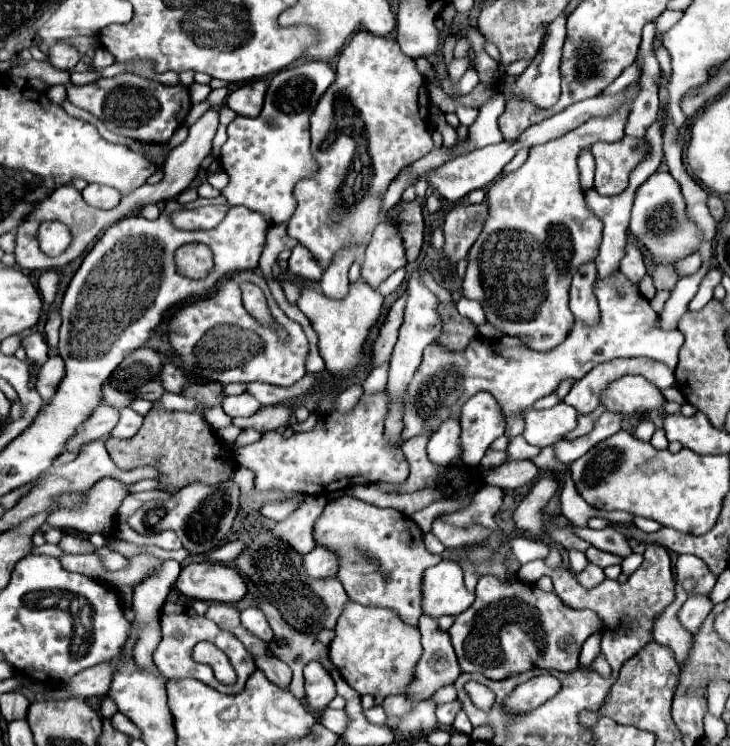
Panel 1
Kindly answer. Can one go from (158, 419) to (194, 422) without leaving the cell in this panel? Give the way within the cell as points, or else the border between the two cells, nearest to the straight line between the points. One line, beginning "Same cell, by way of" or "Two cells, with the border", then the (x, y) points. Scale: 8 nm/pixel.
Same cell, by way of (176, 417)

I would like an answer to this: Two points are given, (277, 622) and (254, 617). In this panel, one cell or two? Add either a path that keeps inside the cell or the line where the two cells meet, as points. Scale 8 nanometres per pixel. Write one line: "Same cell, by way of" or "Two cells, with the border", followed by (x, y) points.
Two cells, with the border (258, 606), (264, 611), (267, 621), (269, 622), (269, 625), (275, 632), (274, 639), (269, 643), (269, 645)

